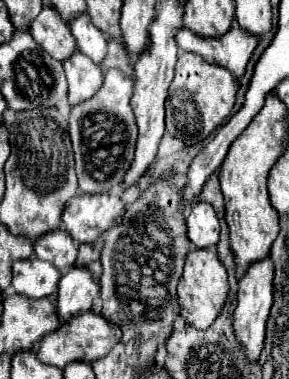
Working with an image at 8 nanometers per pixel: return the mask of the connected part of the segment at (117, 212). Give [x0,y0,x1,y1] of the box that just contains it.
[63,194,125,244]

